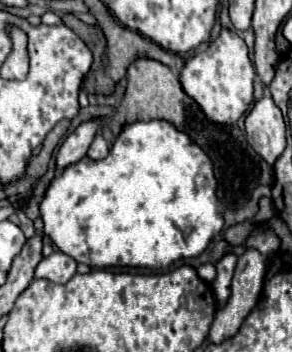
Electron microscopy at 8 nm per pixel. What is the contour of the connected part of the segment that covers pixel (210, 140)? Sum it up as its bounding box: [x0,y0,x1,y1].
[103,59,273,209]

